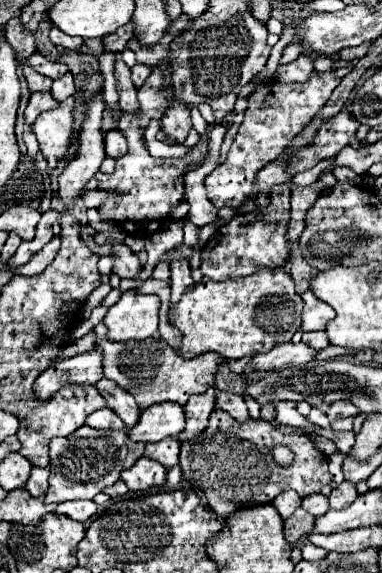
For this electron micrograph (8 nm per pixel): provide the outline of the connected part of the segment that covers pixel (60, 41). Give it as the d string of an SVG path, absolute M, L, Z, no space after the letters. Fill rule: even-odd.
M51 26L51 42L53 42L55 46L67 48L67 50L77 50L77 48L83 44L81 38L73 38L73 36L61 34L61 30L57 30L55 26Z

